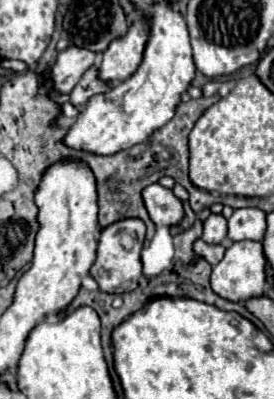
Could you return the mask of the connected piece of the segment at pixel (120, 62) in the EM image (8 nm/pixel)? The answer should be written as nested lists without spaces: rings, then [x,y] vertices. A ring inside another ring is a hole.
[[[137,20],[123,38],[113,40],[109,48],[103,52],[103,60],[99,64],[99,80],[111,84],[127,80],[141,64],[147,36],[147,22]]]

